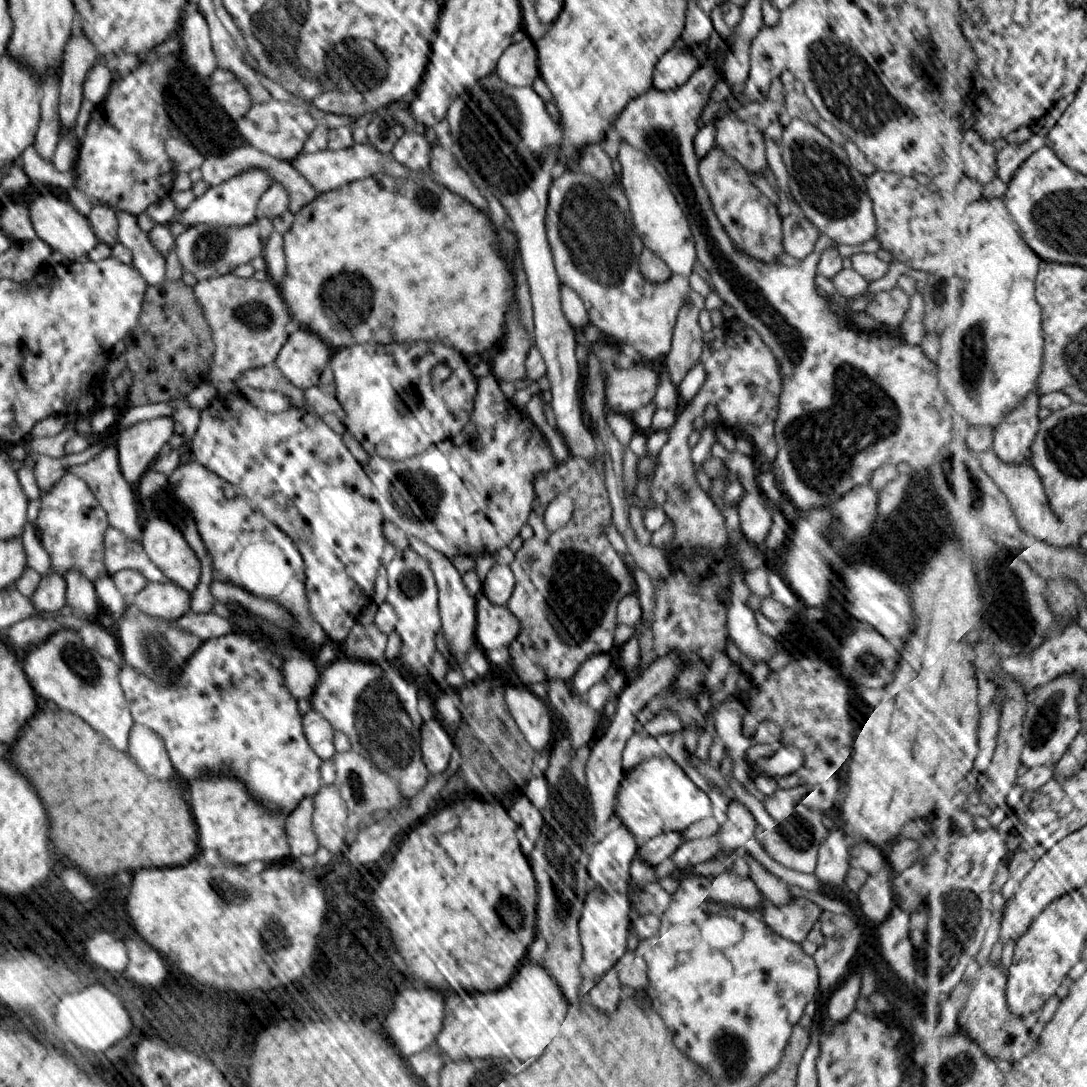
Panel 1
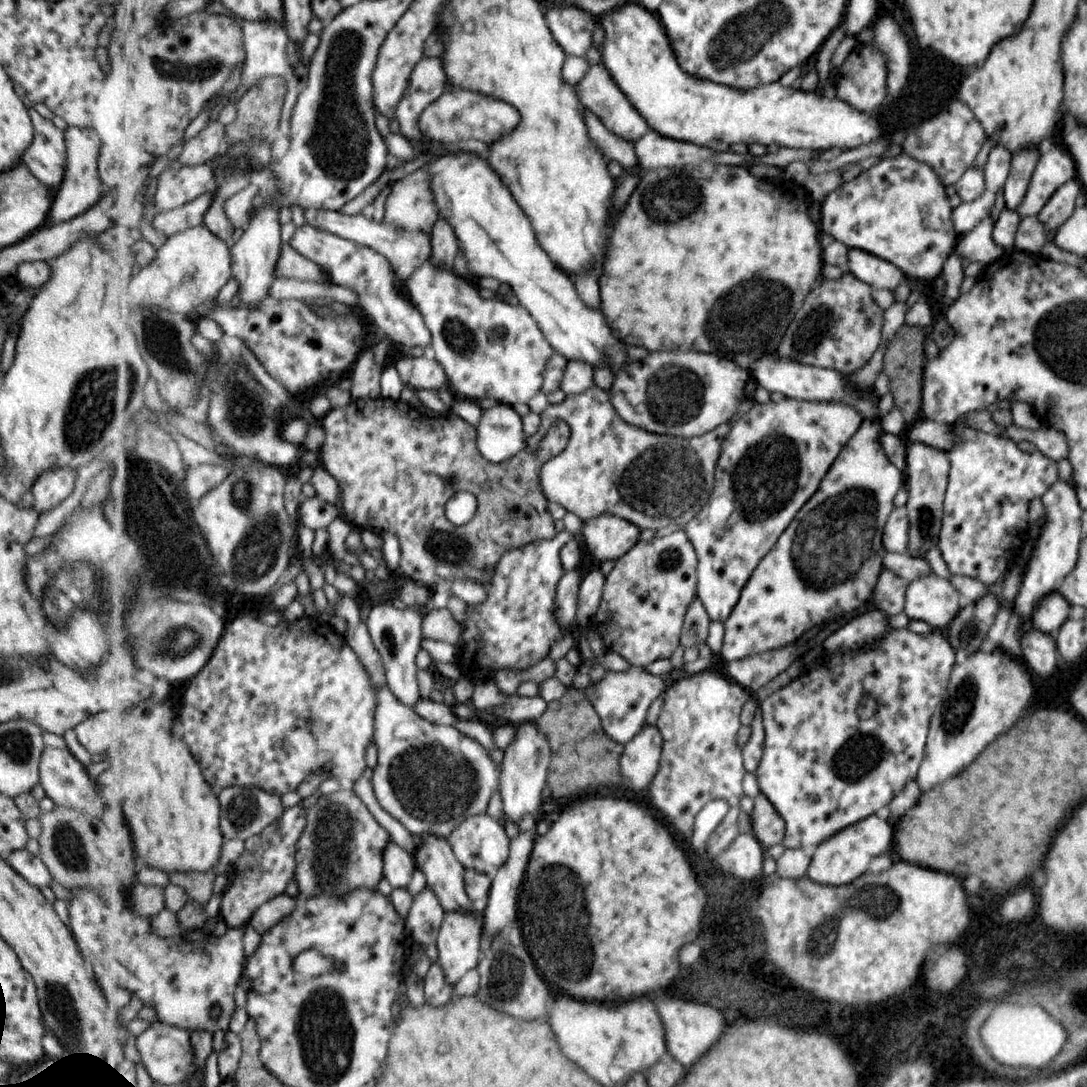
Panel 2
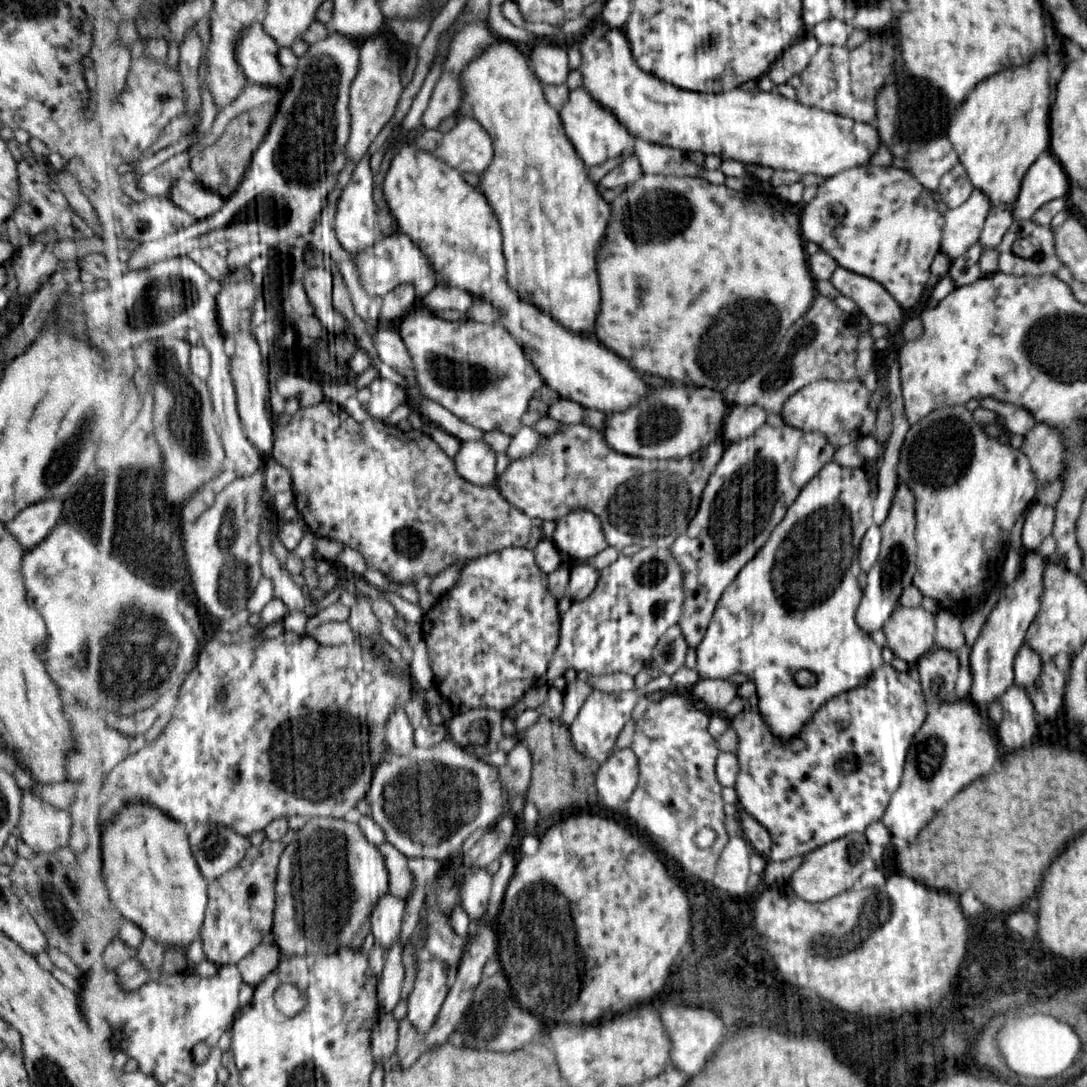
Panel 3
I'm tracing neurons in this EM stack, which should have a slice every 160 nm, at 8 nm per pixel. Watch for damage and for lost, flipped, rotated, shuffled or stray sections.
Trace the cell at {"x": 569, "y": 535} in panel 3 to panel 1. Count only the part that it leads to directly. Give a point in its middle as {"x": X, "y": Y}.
{"x": 455, "y": 608}

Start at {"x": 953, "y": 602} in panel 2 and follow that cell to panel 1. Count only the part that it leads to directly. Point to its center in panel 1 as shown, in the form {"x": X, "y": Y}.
{"x": 168, "y": 601}

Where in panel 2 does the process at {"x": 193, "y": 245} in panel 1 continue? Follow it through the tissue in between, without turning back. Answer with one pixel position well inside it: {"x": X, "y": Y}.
{"x": 866, "y": 267}

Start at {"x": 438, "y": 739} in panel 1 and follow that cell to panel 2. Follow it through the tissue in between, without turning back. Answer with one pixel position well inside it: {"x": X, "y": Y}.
{"x": 642, "y": 758}

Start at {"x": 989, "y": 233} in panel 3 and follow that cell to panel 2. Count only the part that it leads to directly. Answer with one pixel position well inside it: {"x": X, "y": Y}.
{"x": 1022, "y": 164}

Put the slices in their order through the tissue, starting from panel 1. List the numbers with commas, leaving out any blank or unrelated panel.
1, 2, 3

